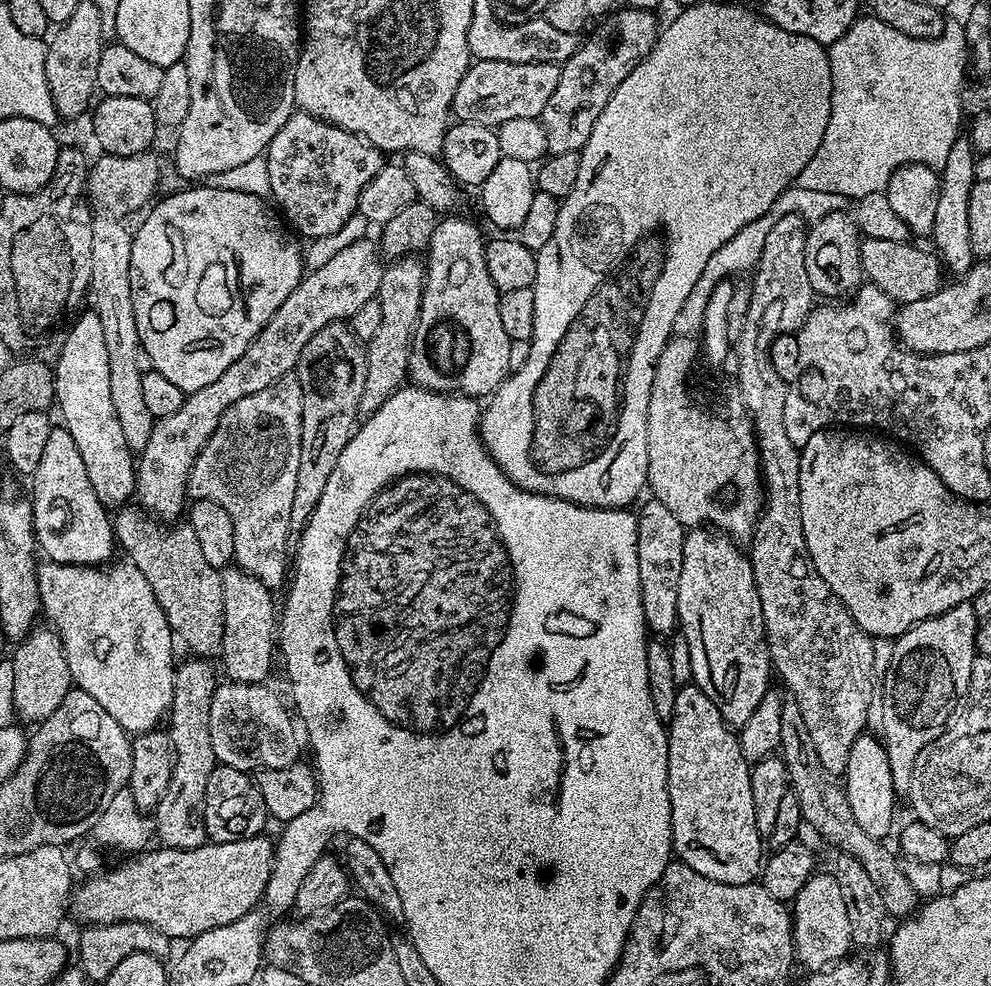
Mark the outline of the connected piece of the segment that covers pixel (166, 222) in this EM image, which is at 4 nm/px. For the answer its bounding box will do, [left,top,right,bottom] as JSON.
[130,186,306,394]

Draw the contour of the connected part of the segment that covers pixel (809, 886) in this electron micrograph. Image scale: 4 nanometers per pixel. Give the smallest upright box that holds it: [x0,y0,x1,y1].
[790,871,853,970]

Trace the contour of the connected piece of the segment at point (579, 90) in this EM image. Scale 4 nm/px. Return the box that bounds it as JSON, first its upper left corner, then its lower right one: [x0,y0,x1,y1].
[538,56,612,154]

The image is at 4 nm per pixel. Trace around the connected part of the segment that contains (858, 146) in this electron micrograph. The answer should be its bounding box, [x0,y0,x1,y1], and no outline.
[673,14,970,333]

